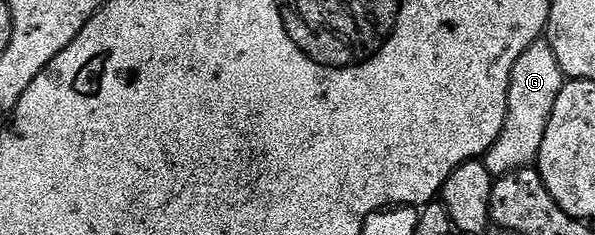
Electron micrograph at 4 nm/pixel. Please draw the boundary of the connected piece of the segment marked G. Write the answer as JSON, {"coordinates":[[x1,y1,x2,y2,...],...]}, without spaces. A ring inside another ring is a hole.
{"coordinates":[[545,39,534,41,528,51,524,51,524,55,516,59,508,87,508,111,504,127,484,158,491,178,500,178,506,173,525,169,537,162,540,143,544,143,544,127,548,127,552,106,556,103,556,95,560,95,563,84,564,74,560,63,556,63,556,55,552,55,552,47]]}

